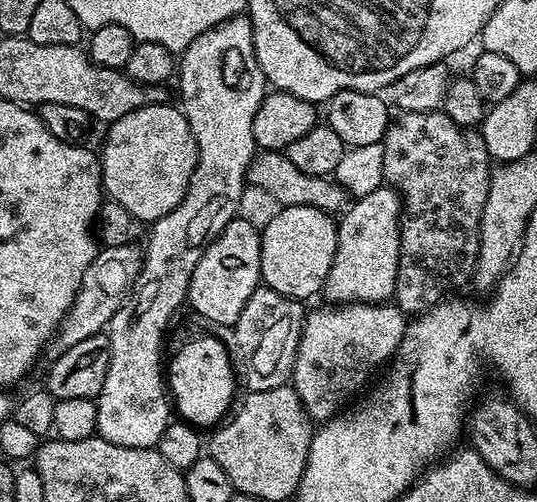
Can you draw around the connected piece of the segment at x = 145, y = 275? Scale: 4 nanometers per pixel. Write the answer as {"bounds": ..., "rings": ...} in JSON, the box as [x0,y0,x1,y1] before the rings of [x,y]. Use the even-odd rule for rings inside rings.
{"bounds":[96,16,268,449],"rings":[[[249,16],[230,17],[220,22],[216,28],[196,35],[196,39],[192,39],[192,43],[188,43],[188,47],[180,54],[180,64],[176,69],[177,81],[178,89],[182,92],[180,108],[188,119],[188,127],[194,136],[198,148],[198,162],[192,171],[192,179],[188,183],[184,199],[180,199],[180,203],[171,213],[149,226],[150,238],[147,239],[146,245],[144,244],[138,277],[126,296],[126,302],[122,304],[120,311],[116,311],[108,326],[108,379],[104,379],[104,387],[96,398],[97,436],[103,437],[108,443],[133,449],[155,448],[160,435],[164,435],[166,426],[172,420],[172,405],[168,400],[167,386],[164,384],[164,338],[175,320],[174,312],[181,305],[187,304],[186,292],[190,286],[192,271],[196,271],[196,263],[200,263],[200,255],[204,255],[206,248],[239,212],[238,204],[242,201],[242,192],[248,189],[250,163],[256,156],[252,123],[256,119],[260,103],[268,92],[266,76],[256,59],[254,28]]]}

